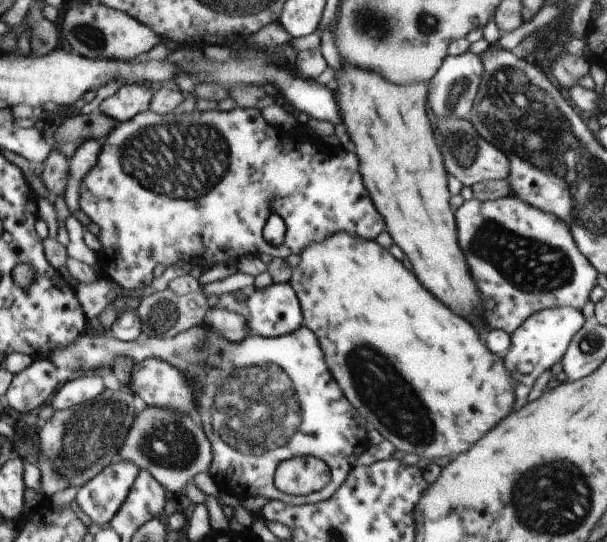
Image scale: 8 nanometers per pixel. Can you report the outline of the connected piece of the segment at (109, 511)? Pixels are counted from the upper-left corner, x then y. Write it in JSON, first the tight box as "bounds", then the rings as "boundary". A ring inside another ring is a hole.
{"bounds":[73,460,138,524],"boundary":[[[114,460],[78,488],[73,505],[88,523],[107,524],[124,504],[138,472],[132,462]]]}

